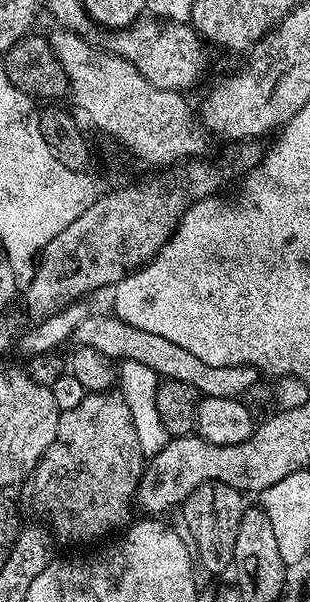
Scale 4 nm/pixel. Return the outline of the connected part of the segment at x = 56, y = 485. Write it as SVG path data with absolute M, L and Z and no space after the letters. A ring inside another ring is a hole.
M88 392L85 400L77 404L77 408L60 413L57 436L39 458L33 475L35 506L47 517L46 525L58 541L60 538L61 541L72 542L75 546L82 542L95 542L106 534L114 535L122 531L132 521L131 510L135 506L135 493L144 469L145 459L137 440L137 428L133 428L131 409L122 393Z

